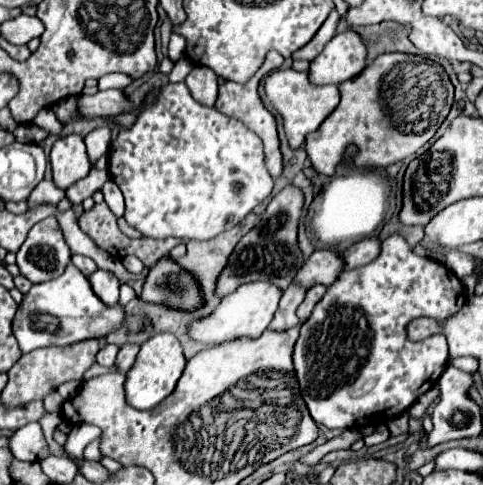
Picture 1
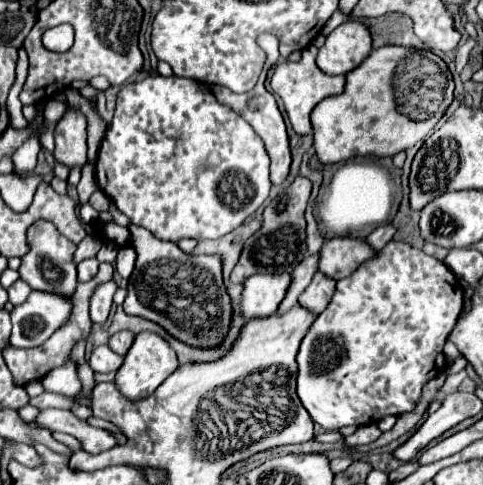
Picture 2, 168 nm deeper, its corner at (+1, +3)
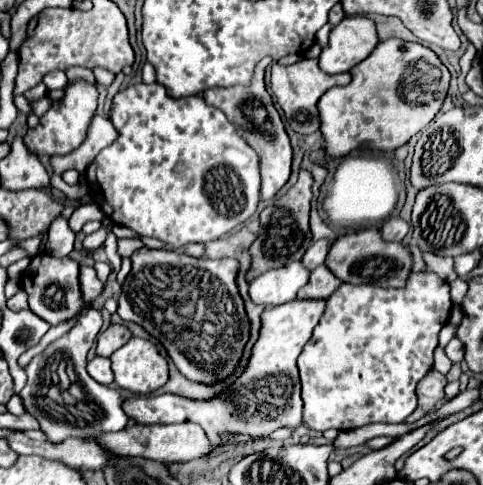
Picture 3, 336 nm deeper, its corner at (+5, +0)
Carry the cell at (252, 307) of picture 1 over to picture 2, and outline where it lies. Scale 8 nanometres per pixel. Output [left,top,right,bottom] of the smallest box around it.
[240,274,290,318]

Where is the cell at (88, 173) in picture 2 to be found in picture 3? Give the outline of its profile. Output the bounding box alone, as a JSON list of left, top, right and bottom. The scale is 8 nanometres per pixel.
[46,219,75,257]

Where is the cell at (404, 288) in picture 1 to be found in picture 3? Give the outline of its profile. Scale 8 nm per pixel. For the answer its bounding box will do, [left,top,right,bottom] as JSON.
[298,271,450,431]

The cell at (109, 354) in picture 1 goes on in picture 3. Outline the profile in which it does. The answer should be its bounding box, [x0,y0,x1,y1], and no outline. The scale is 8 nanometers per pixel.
[88,357,114,385]

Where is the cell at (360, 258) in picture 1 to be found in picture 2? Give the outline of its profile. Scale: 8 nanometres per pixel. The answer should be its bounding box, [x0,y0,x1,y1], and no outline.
[366,224,394,252]

